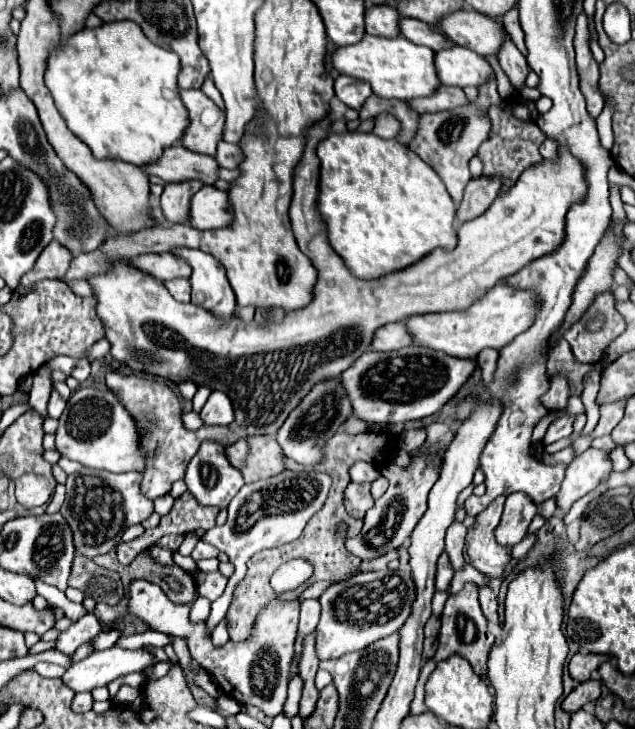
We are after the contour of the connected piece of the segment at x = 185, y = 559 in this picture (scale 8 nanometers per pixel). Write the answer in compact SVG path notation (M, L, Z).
M174 552L174 562L176 562L176 564L178 564L182 570L186 570L186 572L190 572L190 574L198 572L196 562L192 560L192 556L180 556L178 552Z

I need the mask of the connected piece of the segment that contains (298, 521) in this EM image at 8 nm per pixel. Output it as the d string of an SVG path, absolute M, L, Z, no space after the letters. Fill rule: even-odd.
M284 470L284 472L280 472L268 480L244 484L242 490L232 498L232 502L228 506L226 524L214 526L202 536L202 540L210 542L220 552L224 552L235 567L224 593L211 603L211 611L207 620L210 635L216 625L225 617L233 598L234 589L245 577L248 560L260 550L276 548L276 546L294 542L302 534L308 520L324 506L324 502L328 498L330 484L332 484L332 478L324 472Z

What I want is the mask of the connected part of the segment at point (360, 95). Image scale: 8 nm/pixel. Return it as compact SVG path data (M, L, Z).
M338 76L338 80L334 82L334 92L338 100L342 100L348 108L354 108L354 110L360 110L366 98L372 94L370 84L354 80L350 76Z

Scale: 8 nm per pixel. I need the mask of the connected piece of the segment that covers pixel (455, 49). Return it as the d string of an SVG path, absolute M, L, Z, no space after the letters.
M456 44L452 48L436 52L434 66L436 76L442 84L460 88L478 86L486 82L486 78L492 74L492 68L480 54Z

